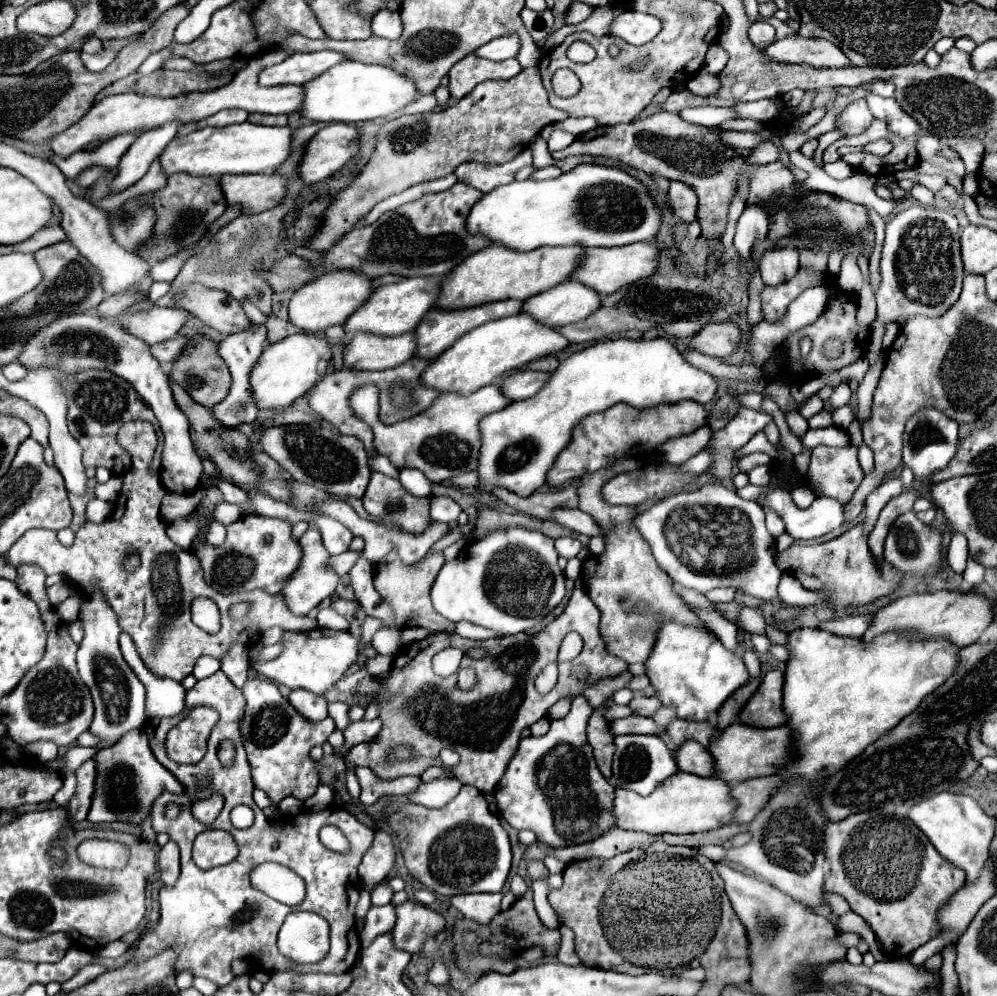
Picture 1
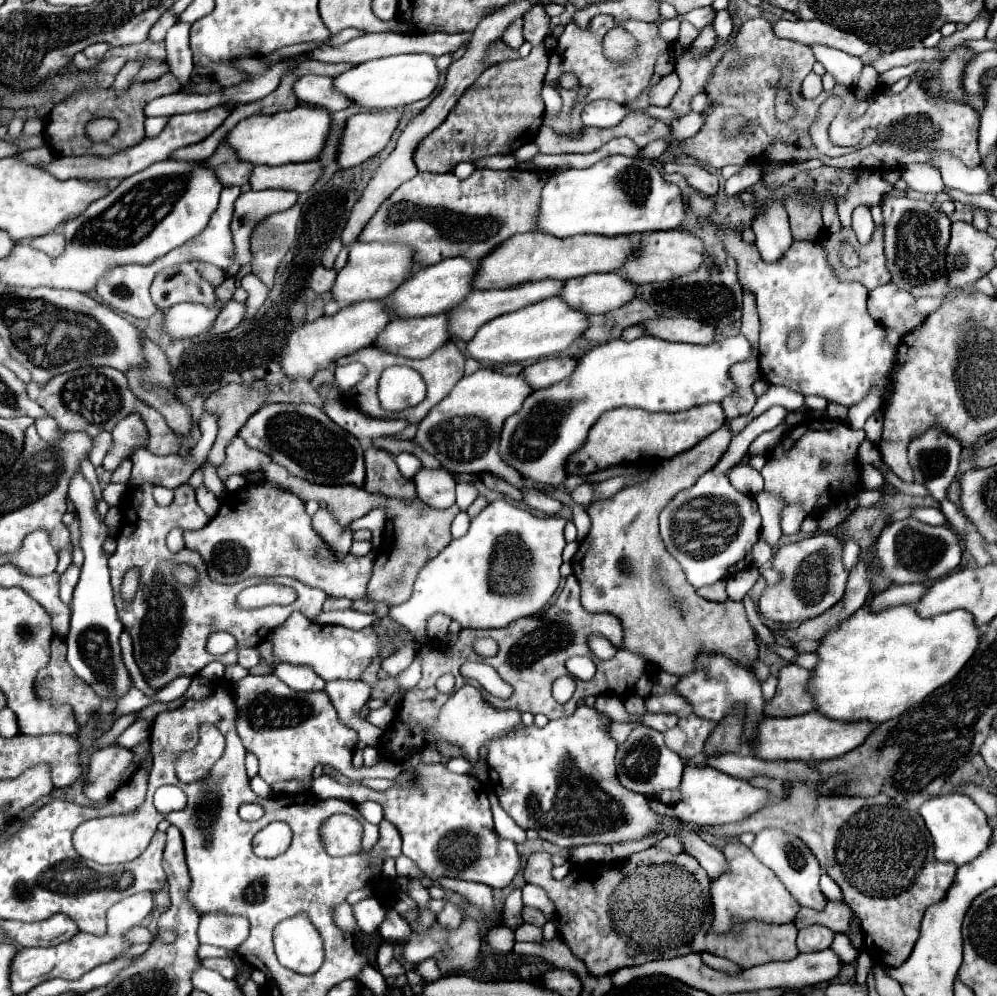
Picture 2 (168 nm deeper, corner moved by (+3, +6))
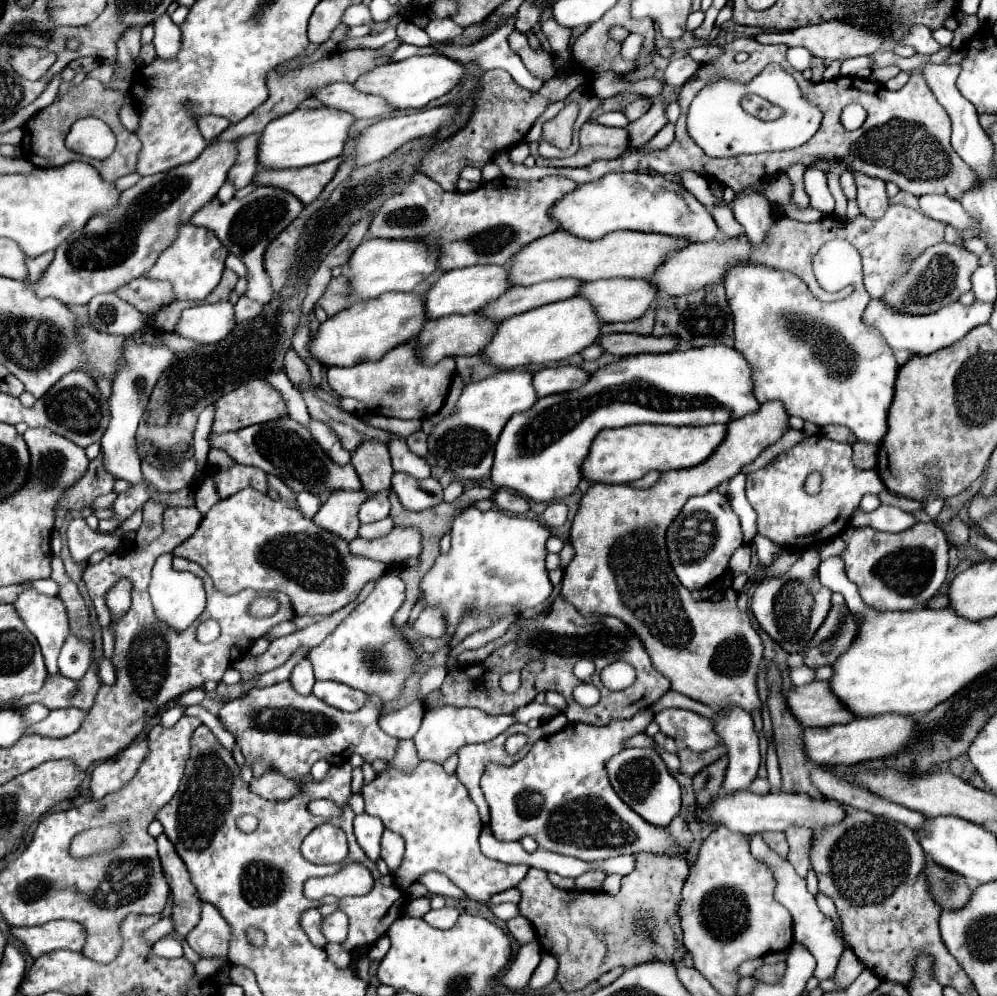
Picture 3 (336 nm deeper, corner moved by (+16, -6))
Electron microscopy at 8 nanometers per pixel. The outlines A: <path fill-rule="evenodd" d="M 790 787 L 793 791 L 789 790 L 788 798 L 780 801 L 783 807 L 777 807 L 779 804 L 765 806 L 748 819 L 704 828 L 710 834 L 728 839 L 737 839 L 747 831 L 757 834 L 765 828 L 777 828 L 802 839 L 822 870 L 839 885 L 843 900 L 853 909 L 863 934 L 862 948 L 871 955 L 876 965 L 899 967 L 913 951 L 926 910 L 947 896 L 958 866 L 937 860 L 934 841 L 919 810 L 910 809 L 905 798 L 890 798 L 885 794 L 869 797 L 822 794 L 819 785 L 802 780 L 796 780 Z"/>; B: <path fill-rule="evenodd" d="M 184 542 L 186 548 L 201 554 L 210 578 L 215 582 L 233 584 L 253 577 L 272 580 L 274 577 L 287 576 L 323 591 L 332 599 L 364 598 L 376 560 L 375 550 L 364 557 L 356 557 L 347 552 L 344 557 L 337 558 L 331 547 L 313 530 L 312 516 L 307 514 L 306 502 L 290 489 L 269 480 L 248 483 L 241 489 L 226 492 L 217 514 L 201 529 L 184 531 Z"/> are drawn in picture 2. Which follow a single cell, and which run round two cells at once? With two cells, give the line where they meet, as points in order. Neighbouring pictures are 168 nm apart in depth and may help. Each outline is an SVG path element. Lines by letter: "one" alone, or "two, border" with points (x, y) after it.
A: one
B: one

